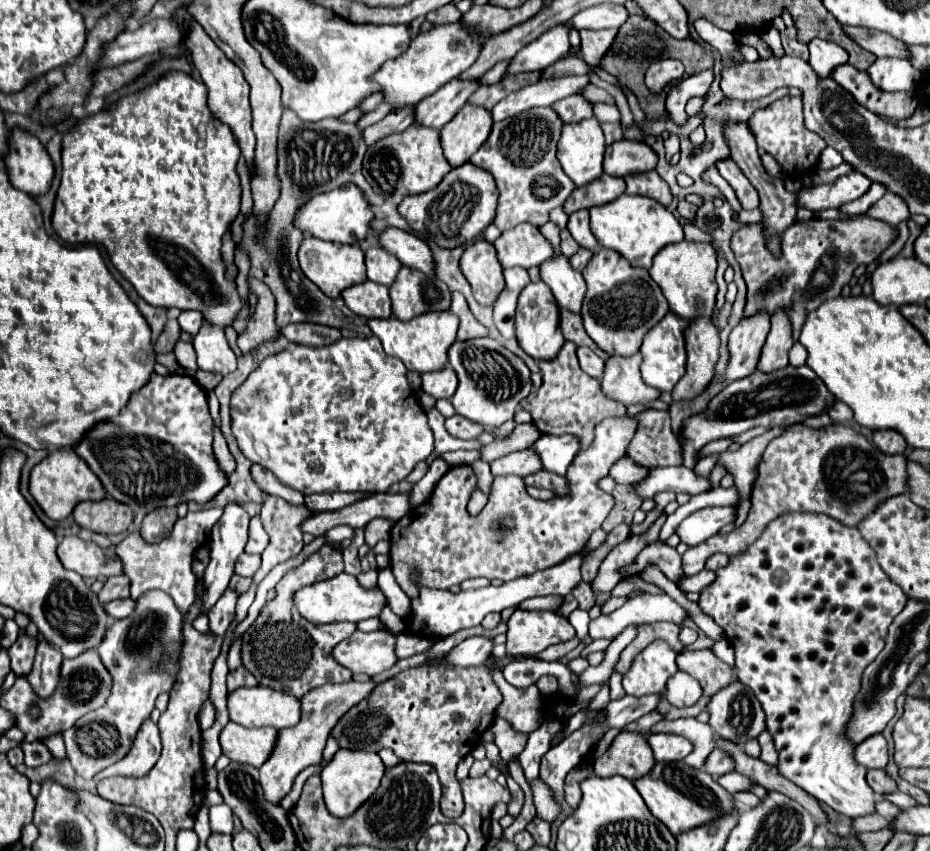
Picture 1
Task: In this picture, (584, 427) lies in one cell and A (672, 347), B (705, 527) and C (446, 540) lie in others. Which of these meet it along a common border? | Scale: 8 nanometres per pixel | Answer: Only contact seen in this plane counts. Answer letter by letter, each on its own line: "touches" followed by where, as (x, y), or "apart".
A: apart
B: apart
C: touches (598, 422)

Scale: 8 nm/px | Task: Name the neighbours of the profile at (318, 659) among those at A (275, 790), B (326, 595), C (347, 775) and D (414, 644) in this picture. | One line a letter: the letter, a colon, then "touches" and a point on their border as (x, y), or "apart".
A: touches (323, 685)
B: touches (309, 619)
C: apart
D: apart

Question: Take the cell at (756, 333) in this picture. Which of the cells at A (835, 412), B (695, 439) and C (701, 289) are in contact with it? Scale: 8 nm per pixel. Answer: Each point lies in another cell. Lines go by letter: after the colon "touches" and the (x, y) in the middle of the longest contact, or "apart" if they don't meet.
A: apart
B: touches (742, 378)
C: apart

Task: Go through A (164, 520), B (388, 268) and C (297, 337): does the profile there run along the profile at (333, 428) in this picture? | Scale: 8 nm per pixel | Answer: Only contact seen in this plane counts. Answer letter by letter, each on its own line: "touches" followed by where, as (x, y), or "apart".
A: apart
B: apart
C: touches (315, 346)

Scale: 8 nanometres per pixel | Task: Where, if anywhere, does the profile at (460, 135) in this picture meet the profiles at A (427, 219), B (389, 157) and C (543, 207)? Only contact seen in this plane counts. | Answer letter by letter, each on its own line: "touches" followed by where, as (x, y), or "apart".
A: touches (460, 165)
B: touches (443, 151)
C: touches (483, 143)

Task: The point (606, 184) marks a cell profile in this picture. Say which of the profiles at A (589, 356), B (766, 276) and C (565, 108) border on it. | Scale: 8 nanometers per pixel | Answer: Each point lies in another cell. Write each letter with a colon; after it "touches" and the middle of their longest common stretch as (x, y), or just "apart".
A: apart
B: apart
C: apart

